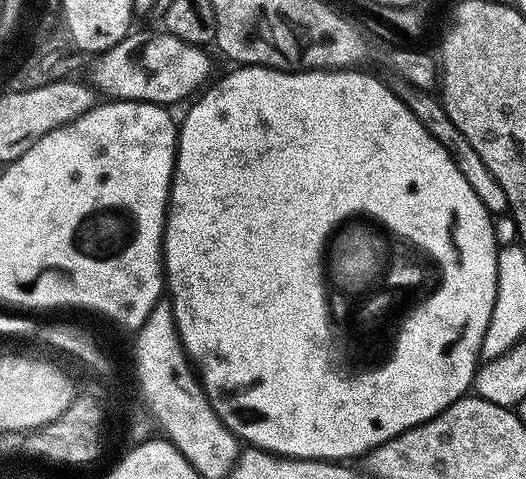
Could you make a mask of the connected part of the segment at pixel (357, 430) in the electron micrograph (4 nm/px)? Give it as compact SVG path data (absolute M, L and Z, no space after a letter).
M238 66L233 70L235 72L228 73L219 84L211 83L189 105L191 108L187 110L186 117L180 120L178 128L174 179L170 185L170 203L164 233L164 276L168 281L168 296L169 292L171 296L169 299L174 305L174 325L178 327L178 336L182 339L182 347L185 348L187 357L200 373L206 397L210 399L214 412L222 420L222 425L229 432L233 432L239 441L246 443L247 440L250 443L247 445L255 449L299 460L346 462L349 461L349 456L365 457L379 444L386 443L389 439L408 431L409 428L439 415L454 400L467 395L468 389L473 385L474 373L480 367L484 334L492 318L492 306L496 302L498 289L500 241L494 237L492 222L494 220L489 210L482 205L480 198L473 192L472 186L465 181L464 175L455 166L450 153L417 120L416 114L393 92L389 83L381 84L376 77L362 72L366 70L279 70L253 66Z

